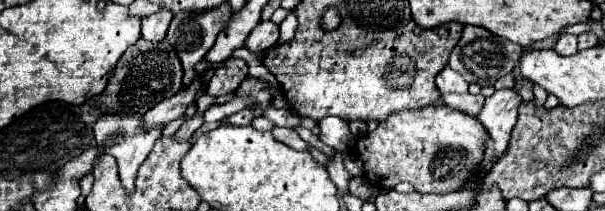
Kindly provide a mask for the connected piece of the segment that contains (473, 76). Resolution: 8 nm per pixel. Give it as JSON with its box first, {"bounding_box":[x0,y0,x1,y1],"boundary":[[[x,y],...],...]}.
{"bounding_box":[449,25,521,87],"boundary":[[[465,25],[463,37],[451,51],[449,67],[455,69],[457,73],[461,73],[463,79],[467,79],[469,83],[477,83],[483,87],[483,85],[491,85],[495,79],[511,73],[515,69],[515,65],[519,63],[519,57],[521,57],[521,47],[517,47],[517,43],[505,41],[505,39],[493,35],[491,31],[485,31],[483,27]]]}

